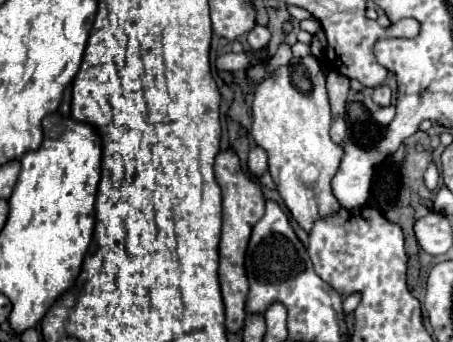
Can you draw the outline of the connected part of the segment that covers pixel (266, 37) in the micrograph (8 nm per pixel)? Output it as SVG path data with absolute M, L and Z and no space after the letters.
M256 25L250 33L248 33L248 45L252 47L252 49L262 49L262 47L266 47L270 43L270 31L266 29L266 27L262 27L262 25Z

